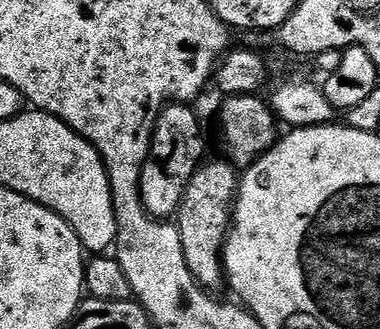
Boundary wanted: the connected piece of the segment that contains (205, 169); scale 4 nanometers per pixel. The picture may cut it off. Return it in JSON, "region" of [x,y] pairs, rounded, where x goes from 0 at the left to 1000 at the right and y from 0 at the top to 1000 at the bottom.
{"region":[[[547,483],[516,511],[492,550],[489,571],[482,574],[482,599],[455,660],[455,681],[471,699],[476,760],[503,839],[529,872],[547,881],[566,881],[566,872],[576,860],[584,866],[592,851],[582,805],[582,757],[603,681],[603,635],[624,581],[621,514],[595,483],[574,483]]]}

